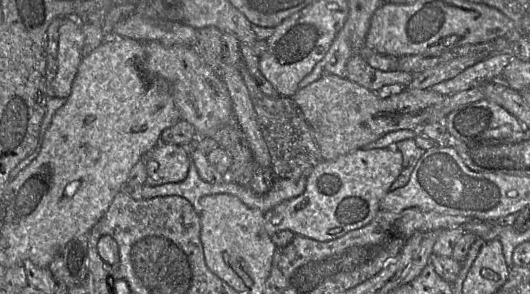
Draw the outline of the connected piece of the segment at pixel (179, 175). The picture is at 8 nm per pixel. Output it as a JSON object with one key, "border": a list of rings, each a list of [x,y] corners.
{"border":[[[160,142],[144,157],[146,184],[158,186],[184,181],[189,174],[191,158],[181,145]]]}

